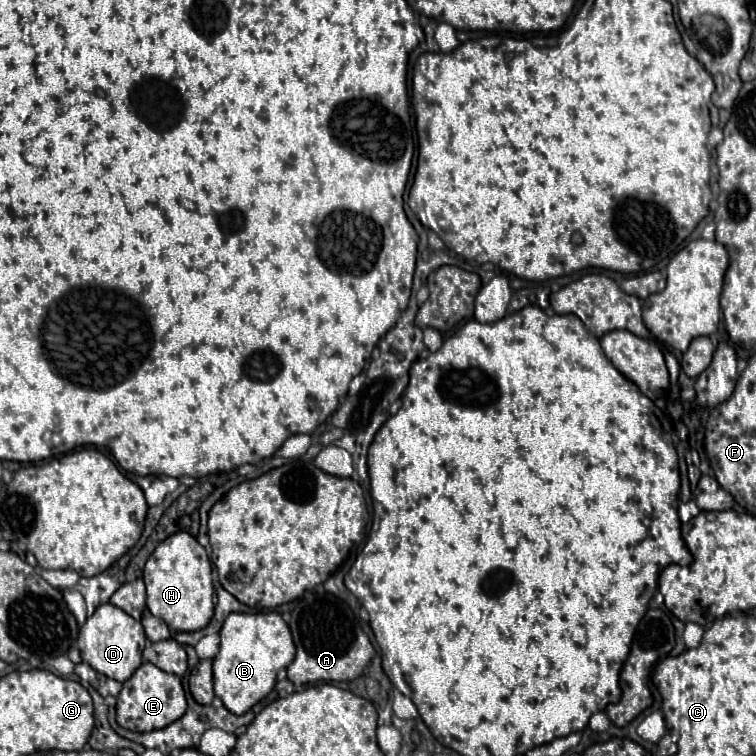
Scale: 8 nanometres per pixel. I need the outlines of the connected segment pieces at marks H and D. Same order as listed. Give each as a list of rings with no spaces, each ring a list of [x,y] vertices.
[[[190,533],[170,535],[154,549],[144,567],[144,583],[150,613],[164,619],[170,629],[192,633],[210,623],[214,613],[212,563],[206,549]]]
[[[104,603],[80,627],[76,643],[80,649],[82,661],[88,663],[94,671],[116,681],[126,681],[142,665],[142,649],[146,639],[144,639],[144,629],[140,621],[132,619],[128,613],[124,613],[116,605]]]

